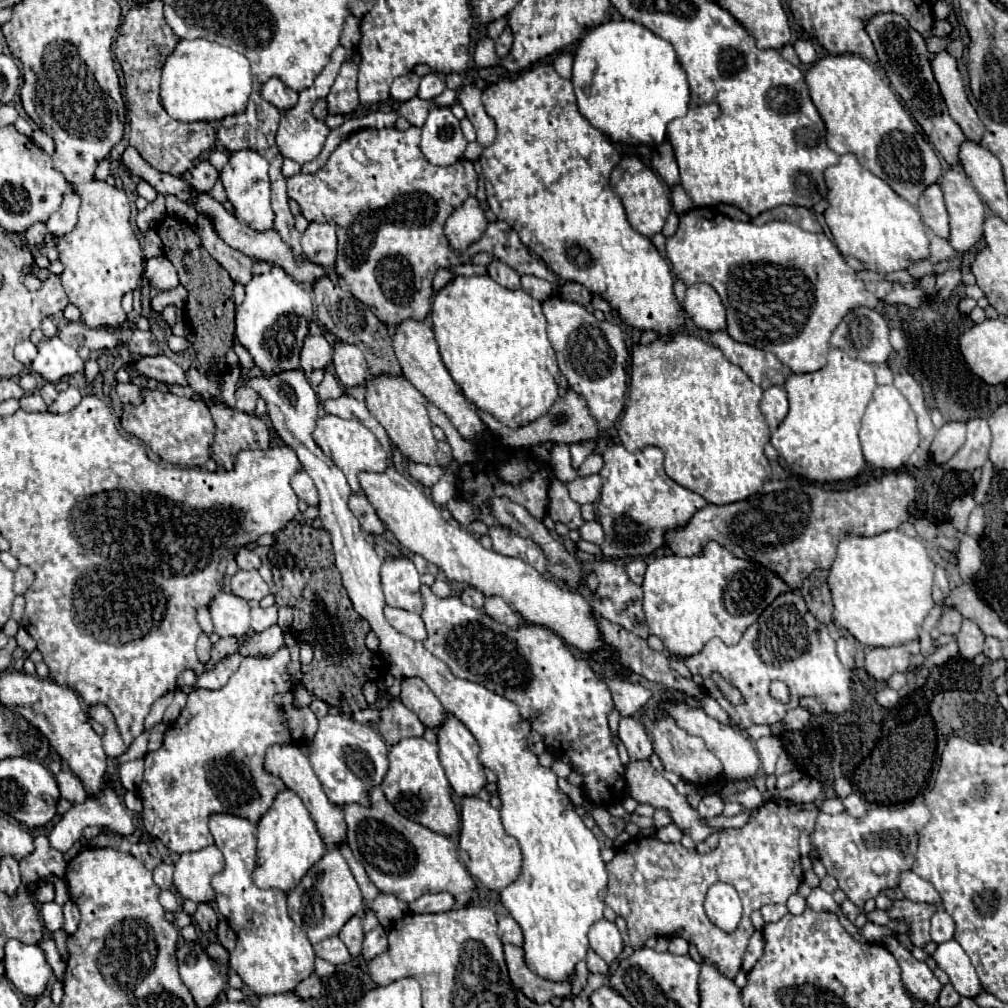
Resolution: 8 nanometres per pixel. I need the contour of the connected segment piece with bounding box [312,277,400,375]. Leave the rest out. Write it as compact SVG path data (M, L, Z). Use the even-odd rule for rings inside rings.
M324 277L322 281L316 281L312 285L312 289L314 289L314 303L316 303L318 319L340 341L354 343L354 345L358 345L362 349L362 353L364 353L364 357L368 361L368 367L370 367L370 373L372 375L378 375L378 373L400 375L400 365L398 365L398 359L394 355L392 337L388 335L386 325L362 301L358 301L348 291L342 291L340 285L334 279L330 279L330 277Z

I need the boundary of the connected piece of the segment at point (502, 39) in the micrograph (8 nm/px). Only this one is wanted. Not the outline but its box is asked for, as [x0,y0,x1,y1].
[496,25,512,57]

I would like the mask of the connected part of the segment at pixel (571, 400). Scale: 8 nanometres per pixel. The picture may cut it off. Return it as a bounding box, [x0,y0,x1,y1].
[472,389,600,449]

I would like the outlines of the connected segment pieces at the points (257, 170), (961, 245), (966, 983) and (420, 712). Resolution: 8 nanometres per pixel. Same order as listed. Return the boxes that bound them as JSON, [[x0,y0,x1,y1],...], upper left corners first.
[[220,147,274,231],[940,169,984,251],[932,939,984,997],[400,677,446,742]]

